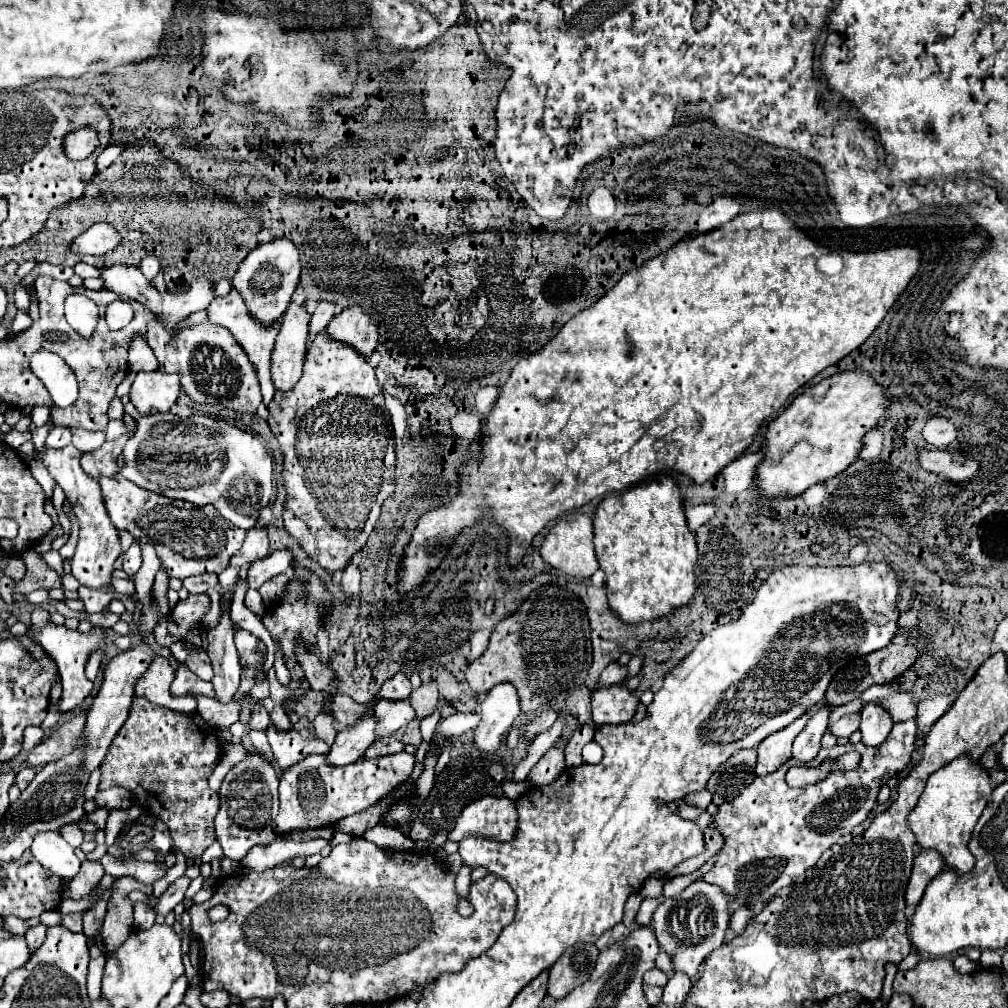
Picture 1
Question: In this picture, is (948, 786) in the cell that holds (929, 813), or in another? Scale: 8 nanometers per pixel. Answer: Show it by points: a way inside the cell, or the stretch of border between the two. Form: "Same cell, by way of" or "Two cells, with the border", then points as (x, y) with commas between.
Same cell, by way of (939, 800)

